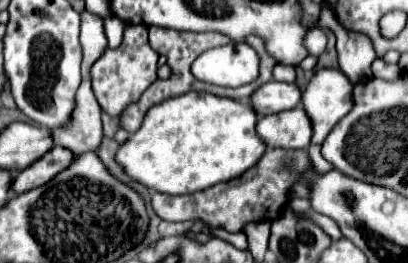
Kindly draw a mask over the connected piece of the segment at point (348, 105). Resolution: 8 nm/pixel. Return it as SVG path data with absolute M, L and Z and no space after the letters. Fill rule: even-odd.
M320 69L302 93L302 105L312 121L312 143L322 145L332 127L352 109L352 83L340 71Z

